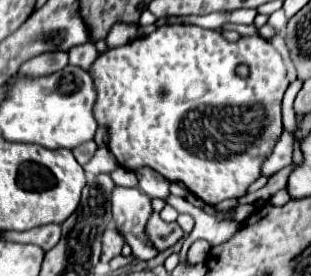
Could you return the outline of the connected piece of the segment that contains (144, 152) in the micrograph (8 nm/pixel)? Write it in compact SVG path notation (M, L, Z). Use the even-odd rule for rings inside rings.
M162 25L146 37L102 53L90 73L98 91L94 115L100 125L108 127L108 147L118 163L132 171L152 167L168 181L184 183L208 205L244 197L282 135L282 97L288 75L280 53L260 37L240 37L232 43L218 31L194 25ZM240 63L248 67L248 77L236 75Z

